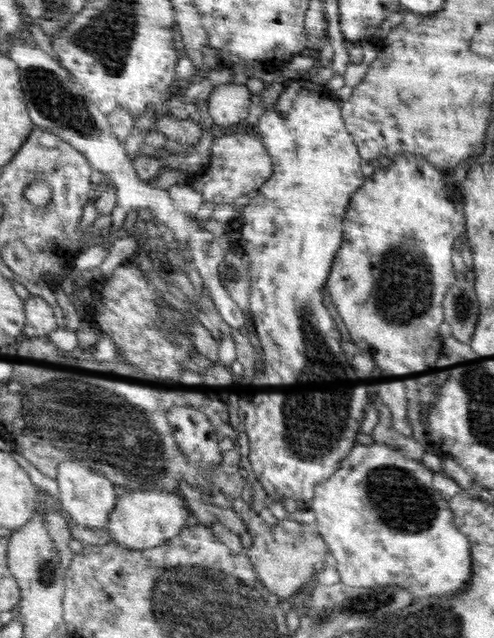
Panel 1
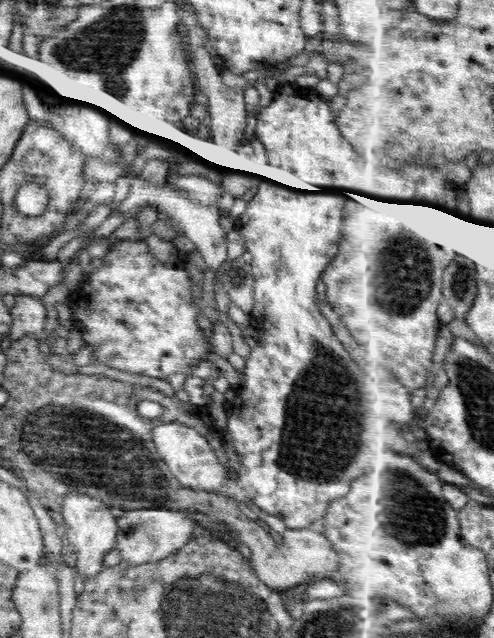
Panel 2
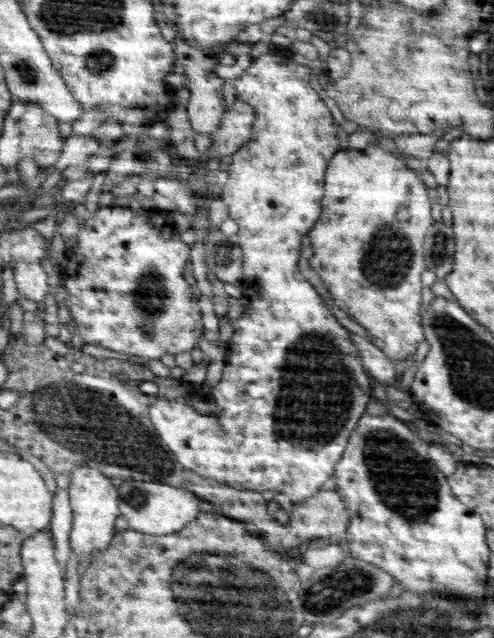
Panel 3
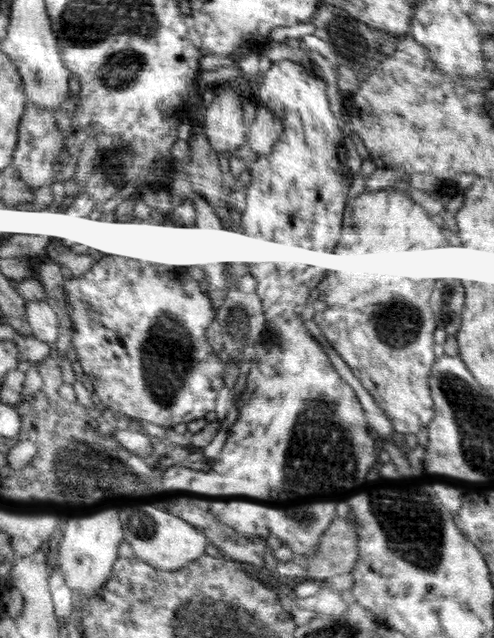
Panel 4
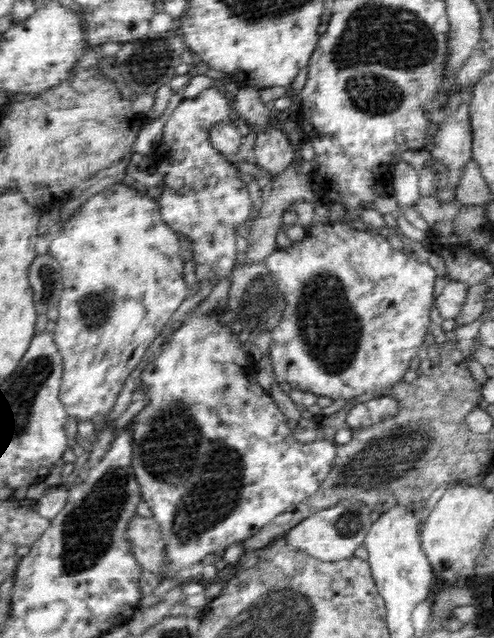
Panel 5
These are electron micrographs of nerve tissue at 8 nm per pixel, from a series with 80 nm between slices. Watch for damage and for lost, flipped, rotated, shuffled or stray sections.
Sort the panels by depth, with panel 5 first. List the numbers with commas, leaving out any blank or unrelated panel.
5, 4, 3, 2, 1

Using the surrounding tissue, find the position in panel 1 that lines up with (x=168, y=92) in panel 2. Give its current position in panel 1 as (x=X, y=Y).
(x=164, y=84)

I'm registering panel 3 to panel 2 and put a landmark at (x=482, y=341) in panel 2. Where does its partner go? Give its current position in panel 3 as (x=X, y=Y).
(x=464, y=304)

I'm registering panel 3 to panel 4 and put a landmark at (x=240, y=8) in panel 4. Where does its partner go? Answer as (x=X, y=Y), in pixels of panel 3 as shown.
(x=217, y=11)

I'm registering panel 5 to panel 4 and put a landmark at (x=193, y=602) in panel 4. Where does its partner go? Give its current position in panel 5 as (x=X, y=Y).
(x=303, y=587)

